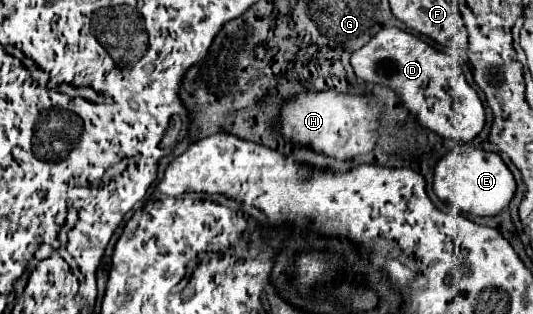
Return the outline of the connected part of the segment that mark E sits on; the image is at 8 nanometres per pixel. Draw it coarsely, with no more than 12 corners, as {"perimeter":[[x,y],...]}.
{"perimeter":[[454,149],[434,193],[460,213],[492,217],[516,193],[498,153]]}

